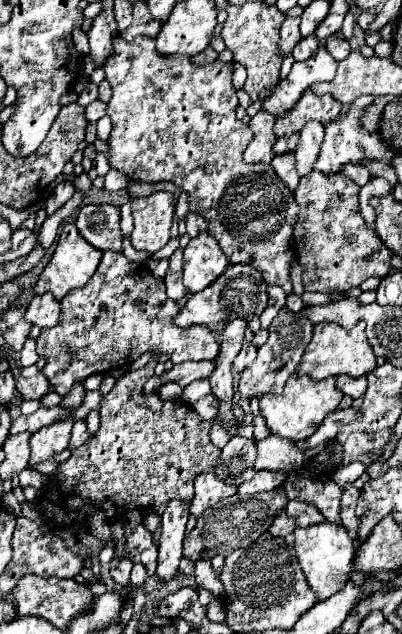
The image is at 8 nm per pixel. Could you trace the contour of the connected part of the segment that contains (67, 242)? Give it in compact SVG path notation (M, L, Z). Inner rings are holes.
M65 224L61 234L59 234L59 244L57 244L57 250L55 254L51 256L47 268L41 272L37 284L35 284L35 294L45 294L45 292L51 292L55 296L55 300L63 300L63 296L69 292L69 290L75 290L75 288L83 288L87 284L87 280L95 274L97 266L99 266L99 260L101 260L103 252L93 248L81 234L79 230L75 228L75 224Z

